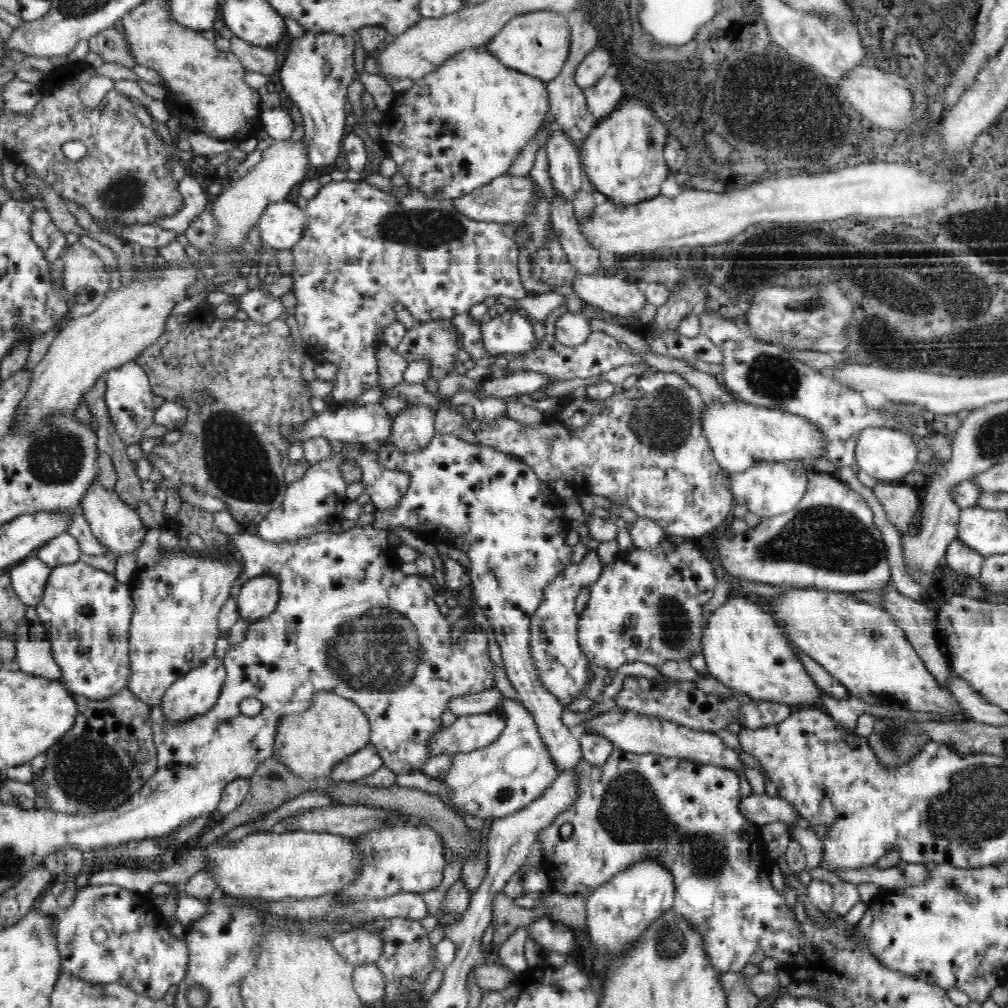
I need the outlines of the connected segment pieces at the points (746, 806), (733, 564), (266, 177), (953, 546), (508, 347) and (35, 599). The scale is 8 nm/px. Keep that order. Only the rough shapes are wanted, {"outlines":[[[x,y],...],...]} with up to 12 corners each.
{"outlines":[[[752,792],[739,811],[758,826],[778,821],[789,826],[799,816],[779,796]],[[810,472],[786,515],[714,540],[726,577],[893,583],[866,500]],[[274,142],[211,200],[218,248],[240,248],[264,208],[310,169],[302,142]],[[957,538],[948,545],[947,566],[978,578],[984,555]],[[499,318],[480,323],[488,356],[530,351],[532,325]],[[27,557],[7,569],[18,599],[35,607],[53,568]]]}

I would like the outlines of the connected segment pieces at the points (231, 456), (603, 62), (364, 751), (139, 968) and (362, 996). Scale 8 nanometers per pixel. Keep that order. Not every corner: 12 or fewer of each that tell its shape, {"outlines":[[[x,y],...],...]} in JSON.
{"outlines":[[[168,317],[135,362],[186,422],[152,453],[242,526],[316,414],[286,321]],[[594,48],[575,70],[584,90],[612,71],[606,48]],[[366,744],[340,760],[329,776],[363,779],[382,768],[378,751]],[[80,888],[59,908],[63,971],[153,1000],[189,949],[145,893]],[[374,963],[353,972],[363,1004],[384,998],[385,981]]]}

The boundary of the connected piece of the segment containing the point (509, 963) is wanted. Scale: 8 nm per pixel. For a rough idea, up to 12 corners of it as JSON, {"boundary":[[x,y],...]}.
{"boundary":[[526,927],[501,945],[496,965],[515,975],[527,971]]}

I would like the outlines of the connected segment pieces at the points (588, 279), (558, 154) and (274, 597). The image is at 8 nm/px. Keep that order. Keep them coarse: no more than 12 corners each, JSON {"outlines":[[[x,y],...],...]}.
{"outlines":[[[576,273],[582,302],[621,317],[640,316],[641,285],[615,275]],[[563,130],[545,149],[553,189],[571,202],[585,180]],[[272,575],[244,582],[238,613],[249,624],[273,615],[280,583]]]}

